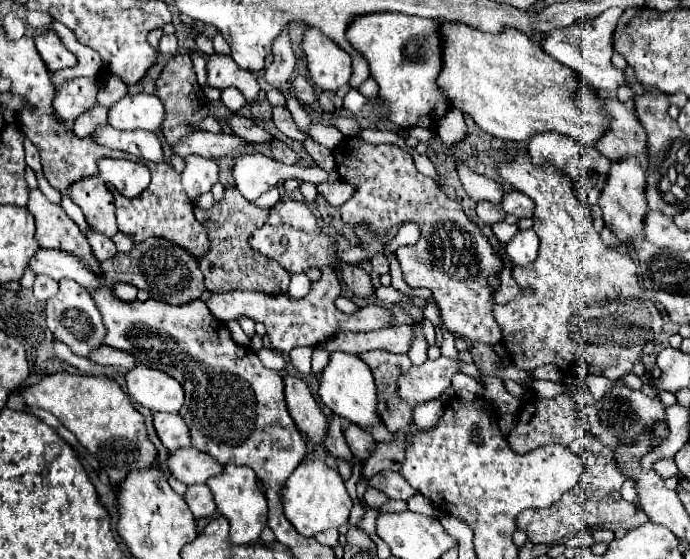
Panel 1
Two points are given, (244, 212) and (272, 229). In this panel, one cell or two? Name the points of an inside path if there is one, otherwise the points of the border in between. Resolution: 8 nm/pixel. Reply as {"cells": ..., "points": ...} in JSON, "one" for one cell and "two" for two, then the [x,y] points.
{"cells":"two","points":[[269,208],[264,225],[249,238],[249,244],[257,252],[262,252],[262,255],[275,259],[286,271],[290,272]]}

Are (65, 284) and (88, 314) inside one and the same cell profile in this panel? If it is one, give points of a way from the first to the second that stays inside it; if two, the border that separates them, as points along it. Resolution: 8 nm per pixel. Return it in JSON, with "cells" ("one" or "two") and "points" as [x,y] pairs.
{"cells":"one","points":[[78,302]]}

